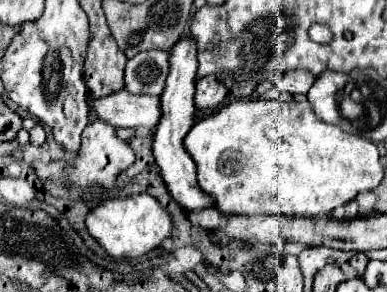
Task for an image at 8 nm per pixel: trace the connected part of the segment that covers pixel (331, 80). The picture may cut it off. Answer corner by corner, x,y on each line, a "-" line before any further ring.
323,71
323,75
315,77
315,83
309,89
307,99
321,121
345,125
345,117
341,115
339,107
339,91
351,79
353,79
351,73
341,73
341,71

